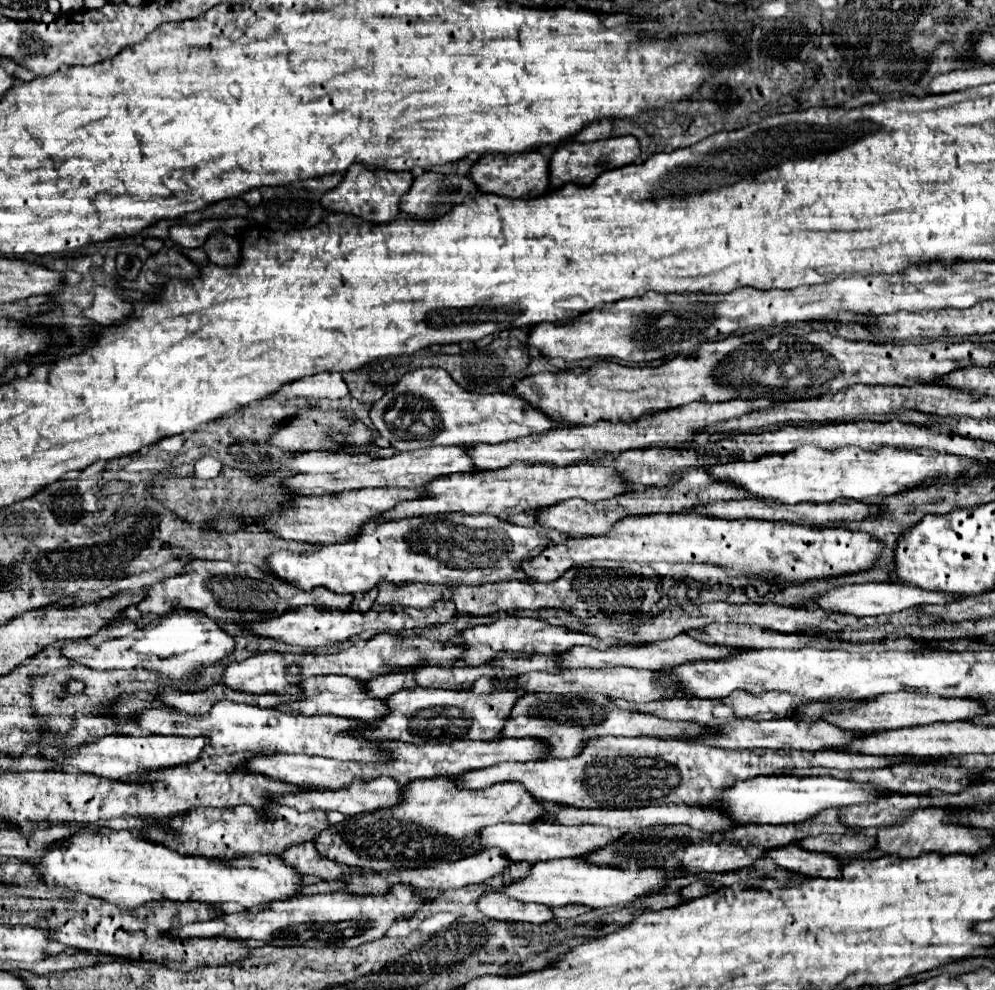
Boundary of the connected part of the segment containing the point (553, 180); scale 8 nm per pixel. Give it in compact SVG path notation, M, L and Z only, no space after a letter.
M611 137L603 141L593 141L593 143L559 143L551 163L549 163L549 183L551 189L557 189L565 183L577 183L577 185L591 185L603 171L617 169L631 165L639 155L639 145L635 137Z

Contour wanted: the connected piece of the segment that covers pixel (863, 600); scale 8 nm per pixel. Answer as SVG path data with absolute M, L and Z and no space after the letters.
M863 583L863 585L845 585L839 589L831 589L823 597L815 599L815 605L827 611L837 611L837 613L851 613L851 615L891 615L899 613L909 607L921 607L921 605L947 605L959 599L959 595L953 593L935 593L935 591L925 591L915 585L905 585L905 583Z

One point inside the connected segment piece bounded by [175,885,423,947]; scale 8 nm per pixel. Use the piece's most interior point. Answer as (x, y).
(339, 919)

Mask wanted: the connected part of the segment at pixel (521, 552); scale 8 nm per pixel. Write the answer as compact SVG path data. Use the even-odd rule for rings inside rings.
M449 513L435 517L411 517L399 521L377 521L363 533L363 537L355 537L355 541L345 541L339 545L323 545L315 553L291 553L279 551L267 559L267 567L277 577L283 577L291 583L301 583L303 591L311 591L315 587L325 587L333 593L367 593L377 587L381 581L385 583L441 583L441 585L483 585L497 581L529 581L527 573L521 569L523 561L531 561L543 549L551 545L551 539L543 533L543 529L535 527L519 527L495 515L467 515L467 513Z

